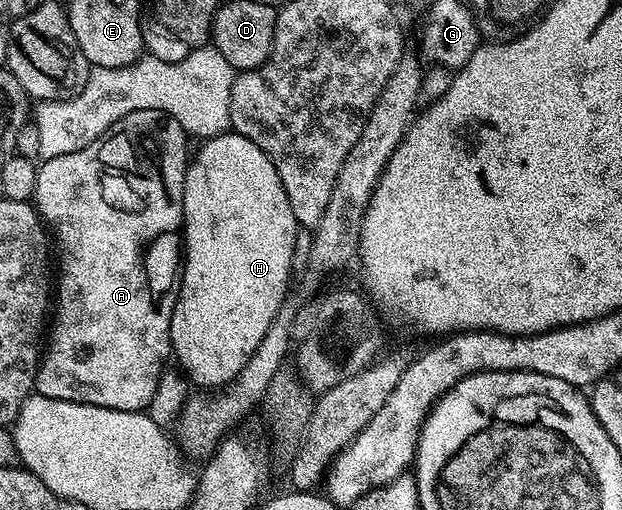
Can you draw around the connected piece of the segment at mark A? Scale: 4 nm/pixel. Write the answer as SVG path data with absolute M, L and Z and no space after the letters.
M141 110L140 112L132 112L128 116L124 116L116 124L112 124L112 128L108 128L96 140L92 140L92 144L88 144L84 148L80 148L80 152L68 152L68 156L56 156L55 158L45 159L38 166L38 179L36 180L36 192L32 199L33 205L36 207L43 223L52 231L52 238L58 241L58 250L62 253L62 271L56 274L56 309L52 314L52 325L48 330L48 341L45 343L44 349L40 354L38 364L38 373L34 376L34 390L39 394L55 398L56 400L68 400L69 402L83 402L84 404L92 404L93 406L107 406L113 410L141 410L145 411L150 405L152 396L158 387L158 381L163 370L167 369L168 362L166 357L171 357L170 348L170 325L172 324L172 312L176 308L176 300L178 299L178 287L180 285L180 263L184 258L184 180L186 179L186 167L188 165L188 154L186 158L186 141L188 135L182 126L173 116L166 114L163 110Z

